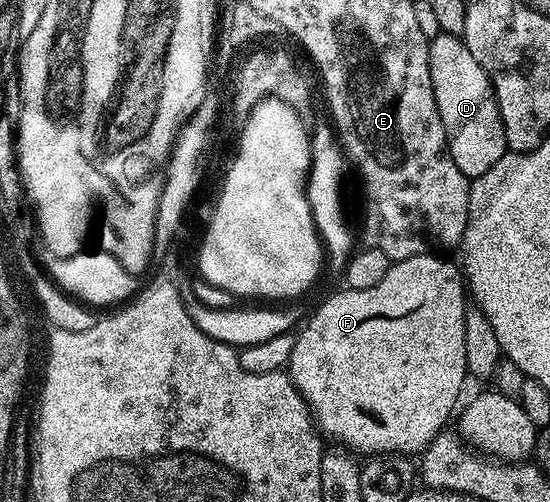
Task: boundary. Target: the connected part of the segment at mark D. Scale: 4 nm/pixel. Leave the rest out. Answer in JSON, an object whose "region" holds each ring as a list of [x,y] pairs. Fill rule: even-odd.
{"region":[[[440,33],[430,39],[430,75],[436,108],[446,129],[446,141],[456,168],[471,180],[484,176],[484,172],[489,172],[507,155],[504,128],[492,88],[459,35]]]}

